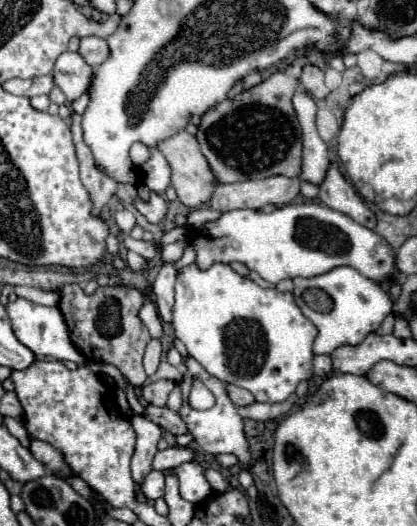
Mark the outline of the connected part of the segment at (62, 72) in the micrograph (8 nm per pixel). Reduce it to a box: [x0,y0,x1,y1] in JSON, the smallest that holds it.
[53,53,93,101]

